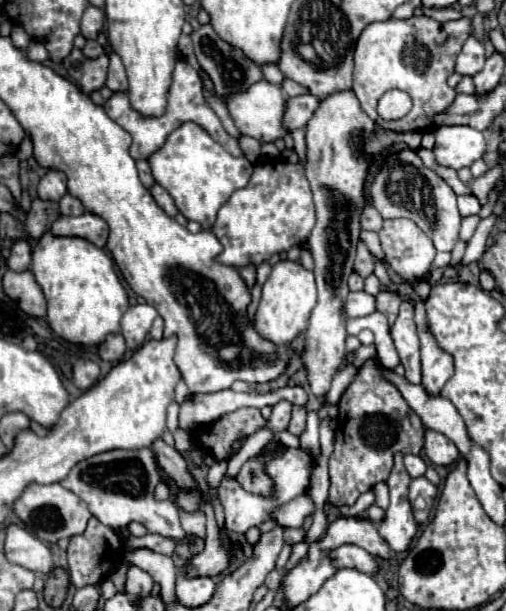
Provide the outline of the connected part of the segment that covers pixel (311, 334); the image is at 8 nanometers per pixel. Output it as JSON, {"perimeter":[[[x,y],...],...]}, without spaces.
{"perimeter":[[[341,91],[323,99],[315,115],[307,123],[307,179],[313,191],[317,223],[307,239],[315,261],[317,305],[305,333],[305,369],[311,391],[327,395],[331,377],[339,371],[345,355],[345,299],[349,293],[347,277],[353,271],[355,247],[359,241],[359,215],[365,207],[363,181],[371,159],[397,143],[399,135],[375,125],[359,107],[353,91]]]}

